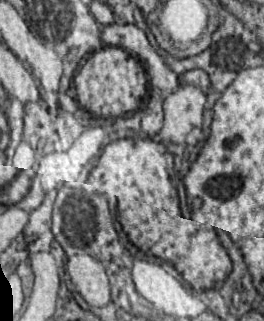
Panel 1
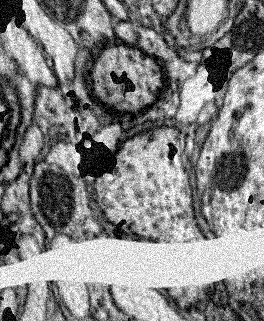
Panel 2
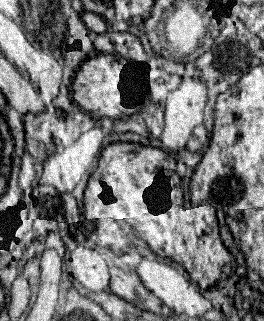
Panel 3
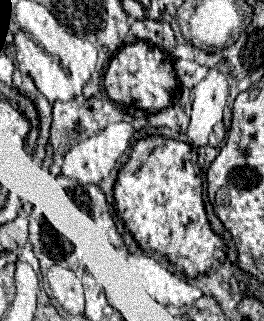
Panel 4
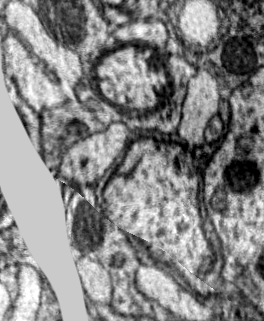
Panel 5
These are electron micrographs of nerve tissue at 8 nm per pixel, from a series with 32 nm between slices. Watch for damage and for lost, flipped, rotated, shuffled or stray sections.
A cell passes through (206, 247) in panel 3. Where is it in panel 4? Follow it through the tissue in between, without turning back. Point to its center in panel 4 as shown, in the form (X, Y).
(162, 195)

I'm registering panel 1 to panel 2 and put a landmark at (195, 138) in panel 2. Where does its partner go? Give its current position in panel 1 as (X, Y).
(184, 159)

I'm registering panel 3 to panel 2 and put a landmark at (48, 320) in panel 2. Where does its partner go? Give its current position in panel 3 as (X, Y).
(60, 300)

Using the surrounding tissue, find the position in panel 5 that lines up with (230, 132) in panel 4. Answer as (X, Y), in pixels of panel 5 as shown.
(229, 125)

